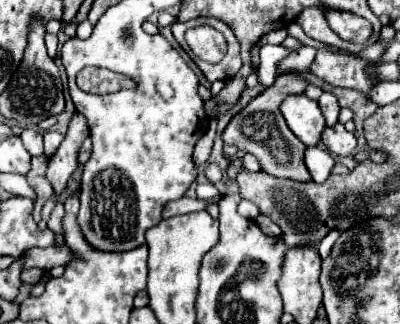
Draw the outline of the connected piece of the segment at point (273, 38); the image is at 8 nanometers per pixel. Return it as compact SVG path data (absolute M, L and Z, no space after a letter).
M280 28L280 30L272 30L272 32L264 34L264 36L260 38L260 42L258 42L258 44L280 44L280 42L282 42L286 36L288 36L286 28Z

